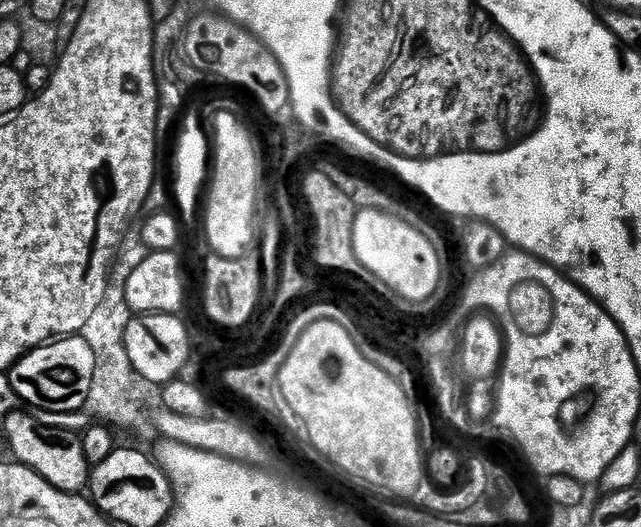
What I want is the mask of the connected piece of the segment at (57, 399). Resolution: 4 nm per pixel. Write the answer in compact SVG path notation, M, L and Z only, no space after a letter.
M83 335L66 336L57 338L49 343L42 344L21 356L6 375L10 386L14 386L17 401L29 404L27 407L42 412L79 412L88 403L90 386L94 378L94 350L84 341Z

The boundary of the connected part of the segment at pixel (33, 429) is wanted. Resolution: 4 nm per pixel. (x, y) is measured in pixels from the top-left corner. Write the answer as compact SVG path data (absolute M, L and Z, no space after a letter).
M23 411L11 412L2 420L4 436L8 439L8 448L16 455L13 457L30 470L34 470L50 486L54 486L60 492L83 493L90 484L90 465L84 457L81 441L75 435L60 432L57 428L42 426L35 415Z

